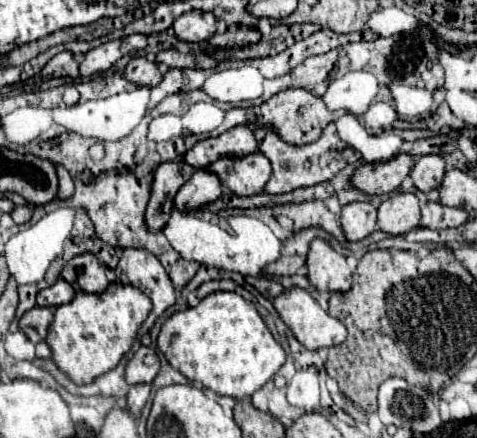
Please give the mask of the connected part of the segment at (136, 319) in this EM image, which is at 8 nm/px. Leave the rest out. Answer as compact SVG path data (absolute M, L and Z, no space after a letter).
M120 282L110 284L102 294L78 292L68 304L62 304L54 312L46 344L52 350L54 364L74 382L90 384L98 376L114 370L122 356L132 348L140 324L152 310L150 298L134 288L122 286Z

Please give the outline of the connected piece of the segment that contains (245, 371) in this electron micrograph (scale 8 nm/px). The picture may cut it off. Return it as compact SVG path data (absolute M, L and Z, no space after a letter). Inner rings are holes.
M236 292L208 294L198 306L172 314L162 324L158 348L170 366L190 382L200 382L204 388L236 400L262 390L286 362L286 352L274 340L254 304Z

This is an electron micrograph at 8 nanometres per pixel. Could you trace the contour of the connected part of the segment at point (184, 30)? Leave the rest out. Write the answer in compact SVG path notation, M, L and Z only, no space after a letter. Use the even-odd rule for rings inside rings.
M192 10L192 12L186 12L180 18L176 18L172 28L174 28L178 40L202 42L202 40L208 40L210 36L214 36L214 32L216 32L216 18L210 12Z

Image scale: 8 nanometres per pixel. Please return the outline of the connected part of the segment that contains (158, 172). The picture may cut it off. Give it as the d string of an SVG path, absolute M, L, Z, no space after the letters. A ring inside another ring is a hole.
M164 162L154 170L150 200L146 206L146 226L150 232L160 232L174 208L172 200L178 188L194 174L186 162Z

